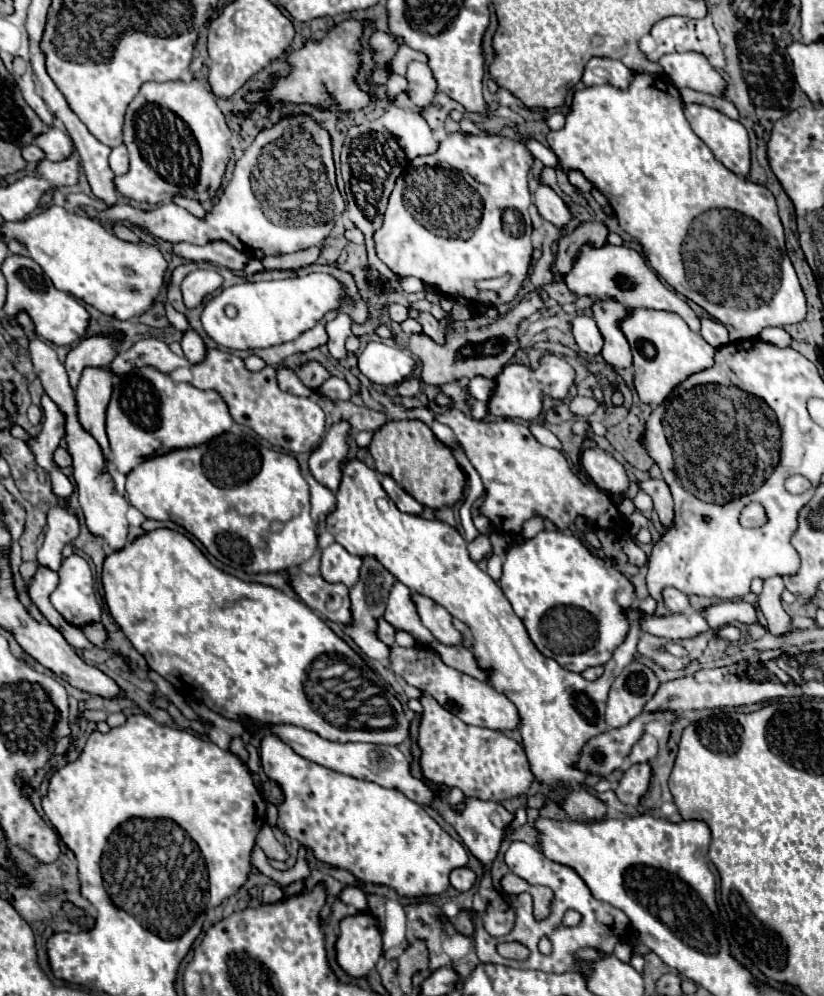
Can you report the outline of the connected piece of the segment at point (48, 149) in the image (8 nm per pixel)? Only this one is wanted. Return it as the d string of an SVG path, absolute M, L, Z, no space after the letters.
M52 126L46 134L36 138L36 144L44 150L46 158L52 162L60 162L66 160L68 156L72 156L74 152L74 144L70 140L70 136L66 134L64 128L60 126Z

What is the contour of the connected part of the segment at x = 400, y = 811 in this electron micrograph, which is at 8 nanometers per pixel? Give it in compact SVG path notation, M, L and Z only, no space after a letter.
M270 734L262 738L260 760L266 776L272 782L276 782L284 794L284 802L278 806L276 826L290 838L298 840L308 850L312 850L312 854L320 862L344 868L366 884L388 886L396 890L400 896L410 896L410 898L442 894L450 886L448 882L450 872L454 868L468 864L466 848L458 840L454 840L448 832L444 832L438 826L438 822L426 814L426 810L420 804L408 800L402 792L388 790L374 782L356 780L352 776L338 774L324 766L312 764L310 760L298 756L280 738Z

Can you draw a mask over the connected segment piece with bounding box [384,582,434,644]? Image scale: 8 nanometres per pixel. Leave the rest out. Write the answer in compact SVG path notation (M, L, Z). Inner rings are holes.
M396 582L390 590L390 598L386 602L386 612L384 612L384 620L390 622L392 626L400 628L400 630L406 630L406 632L412 632L412 636L416 640L420 640L422 644L430 644L434 642L430 630L426 626L422 626L420 618L418 618L418 612L416 612L416 606L414 602L410 600L410 590L402 584L402 582Z

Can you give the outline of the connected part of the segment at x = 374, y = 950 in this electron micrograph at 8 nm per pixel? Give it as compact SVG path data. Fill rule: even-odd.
M372 914L346 916L336 940L336 962L352 978L368 976L382 956L382 934Z

